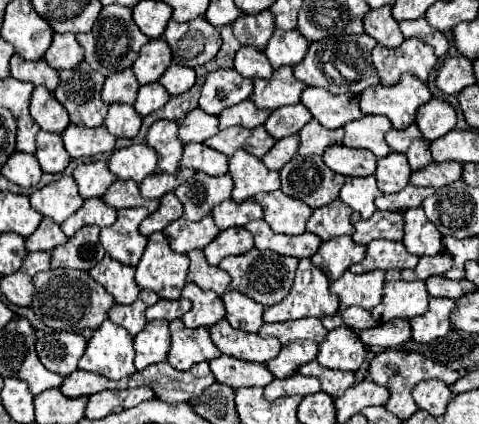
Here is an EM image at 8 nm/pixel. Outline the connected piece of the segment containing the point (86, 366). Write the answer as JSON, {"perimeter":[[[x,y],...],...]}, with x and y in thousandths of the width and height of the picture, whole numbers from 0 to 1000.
{"perimeter":[[[217,755],[184,802],[163,868],[221,887],[230,896],[276,887],[284,877],[276,792],[255,769]]]}

